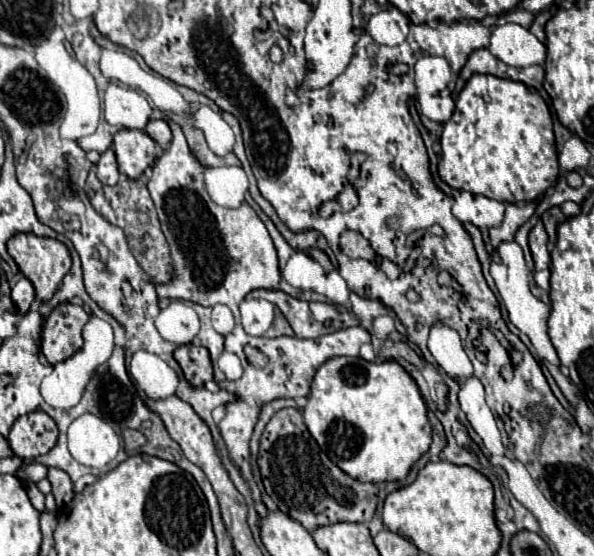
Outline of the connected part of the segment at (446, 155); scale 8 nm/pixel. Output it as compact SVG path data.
M473 74L453 116L443 124L439 176L451 188L501 202L527 202L553 188L559 164L551 112L535 88L491 74Z

